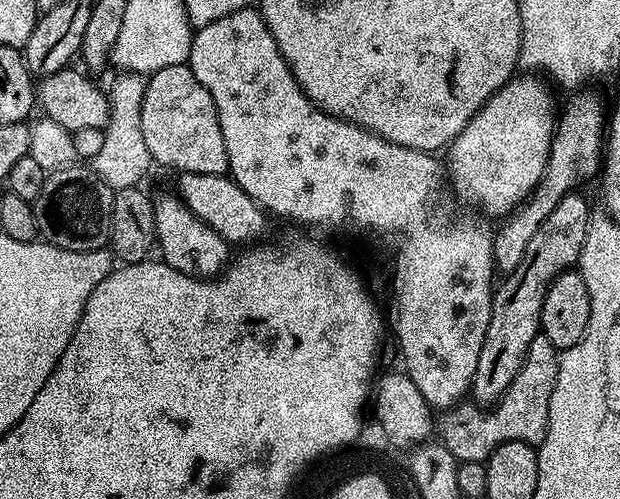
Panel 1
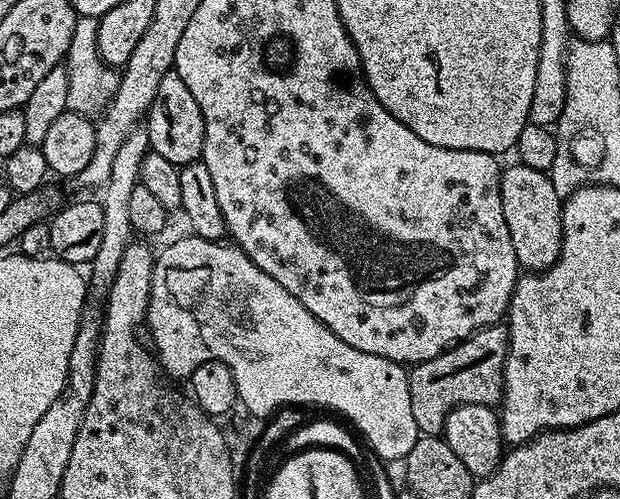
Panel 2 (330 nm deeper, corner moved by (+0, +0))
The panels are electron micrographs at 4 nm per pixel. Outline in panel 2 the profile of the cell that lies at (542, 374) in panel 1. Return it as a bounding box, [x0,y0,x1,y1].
[408,323,508,434]

